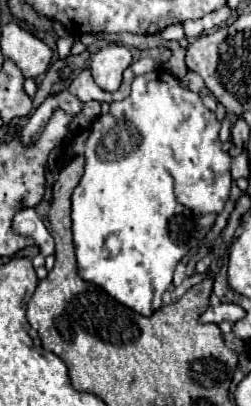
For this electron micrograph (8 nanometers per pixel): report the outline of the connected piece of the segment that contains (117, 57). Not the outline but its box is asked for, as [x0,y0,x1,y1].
[91,44,133,92]

